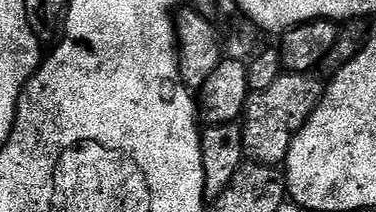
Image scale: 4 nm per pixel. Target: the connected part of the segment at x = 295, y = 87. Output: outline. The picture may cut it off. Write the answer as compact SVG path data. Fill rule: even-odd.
M289 71L280 74L278 81L274 81L270 89L249 94L242 116L242 130L244 153L251 162L279 168L287 160L294 137L314 113L324 95L325 84L319 83L316 77L312 73Z

